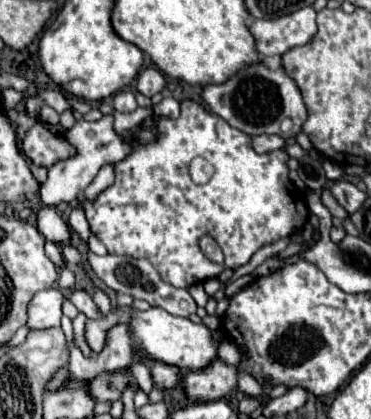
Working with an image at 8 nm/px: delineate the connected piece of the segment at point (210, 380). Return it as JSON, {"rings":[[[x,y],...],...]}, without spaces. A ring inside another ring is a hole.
{"rings":[[[218,359],[214,367],[206,371],[186,373],[184,389],[192,401],[214,401],[222,399],[236,387],[236,367]]]}

